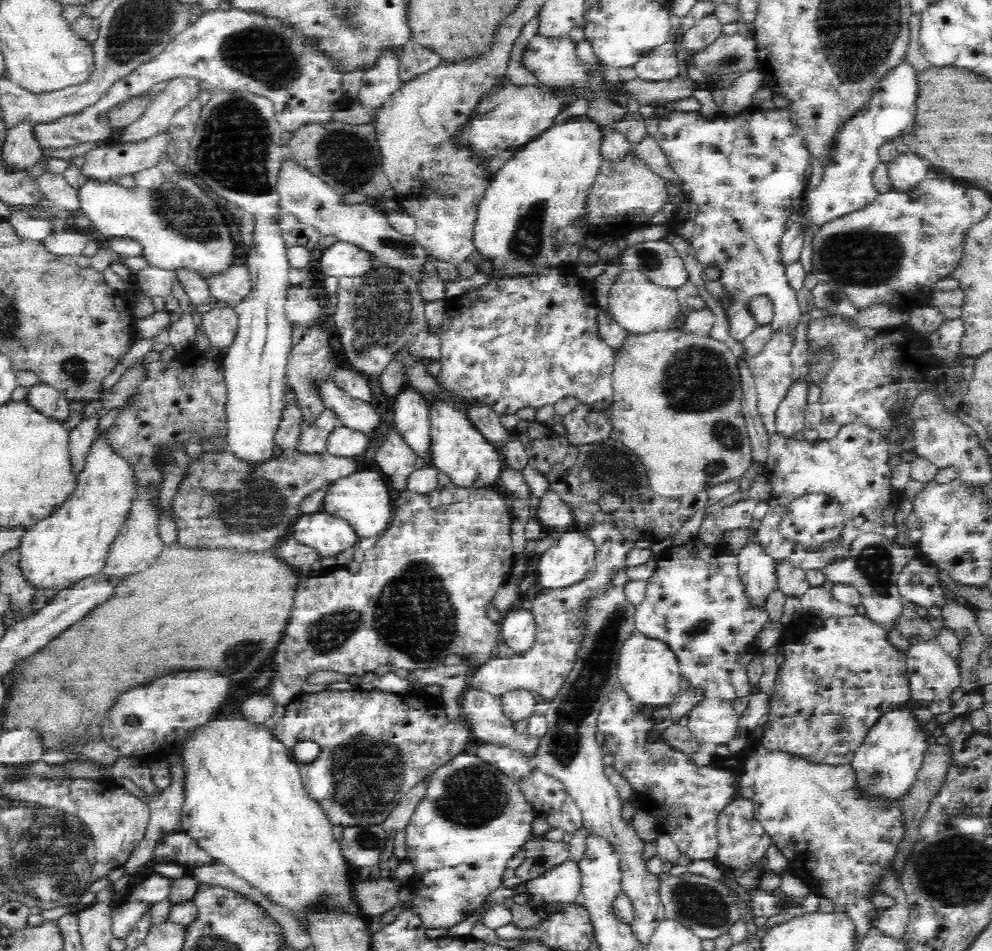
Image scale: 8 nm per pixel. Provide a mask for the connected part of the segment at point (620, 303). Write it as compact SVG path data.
M622 269L608 292L610 314L628 333L668 329L667 324L679 306L675 290L655 285L640 269Z

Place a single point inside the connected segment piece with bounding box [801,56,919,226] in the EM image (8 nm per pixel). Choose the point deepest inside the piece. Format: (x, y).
(847, 185)

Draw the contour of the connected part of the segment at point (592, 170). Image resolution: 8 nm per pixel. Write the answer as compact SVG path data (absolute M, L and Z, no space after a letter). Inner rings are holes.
M584 114L584 116L574 116L574 118L569 118L563 122L557 121L553 126L550 126L548 130L536 136L534 140L524 144L522 148L514 150L511 157L505 162L506 164L496 172L495 180L490 184L490 187L486 189L484 198L482 202L480 202L475 234L477 251L492 260L493 270L498 270L499 268L501 274L503 274L502 276L512 277L527 275L531 272L543 272L548 267L568 268L571 264L577 263L577 256L581 250L580 246L583 245L585 237L588 236L586 228L581 226L579 220L584 212L584 203L590 187L597 180L601 162L604 159L601 152L601 143L605 134L604 131L605 129L598 125L587 114Z

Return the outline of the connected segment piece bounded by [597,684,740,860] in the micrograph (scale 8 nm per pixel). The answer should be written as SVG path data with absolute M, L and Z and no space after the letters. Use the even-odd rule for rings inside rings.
M619 684L610 691L597 730L606 737L604 744L614 756L613 767L634 788L637 808L654 820L658 832L668 834L679 852L691 860L714 859L718 815L733 801L740 782L729 768L696 764L690 755L667 744L662 733L650 738L650 731L656 728L656 709L656 705L632 699Z

